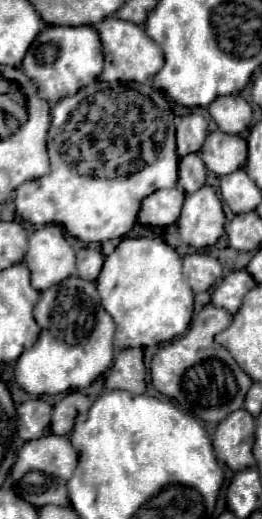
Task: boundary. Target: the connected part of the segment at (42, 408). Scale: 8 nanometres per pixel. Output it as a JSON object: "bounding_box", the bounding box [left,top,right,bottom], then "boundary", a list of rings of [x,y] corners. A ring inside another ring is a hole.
{"bounding_box":[17,400,51,440],"boundary":[[[27,400],[17,408],[17,434],[21,440],[41,438],[51,422],[51,404],[45,400]]]}

